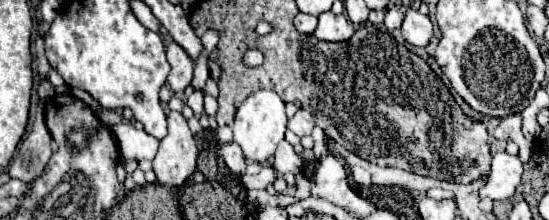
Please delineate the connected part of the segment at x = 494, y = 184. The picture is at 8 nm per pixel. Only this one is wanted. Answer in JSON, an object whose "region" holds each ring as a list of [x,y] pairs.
{"region":[[[504,150],[492,156],[490,174],[484,188],[480,188],[480,198],[506,200],[514,194],[522,178],[522,162],[518,156],[510,156]]]}

